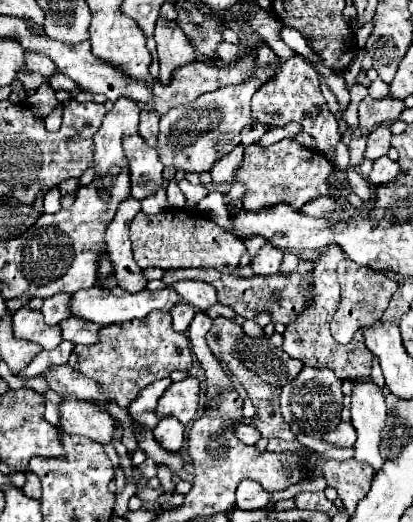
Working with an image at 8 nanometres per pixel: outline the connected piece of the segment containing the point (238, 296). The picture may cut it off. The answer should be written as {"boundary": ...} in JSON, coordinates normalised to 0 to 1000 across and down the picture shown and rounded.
{"boundary":[[[724,496],[724,508],[685,527],[685,523],[666,523],[666,527],[613,527],[603,534],[588,534],[579,527],[542,525],[521,515],[487,517],[494,513],[455,513],[433,515],[433,519],[400,519],[400,531],[395,531],[395,542],[404,550],[414,550],[424,538],[438,538],[438,534],[472,534],[487,536],[504,544],[511,544],[525,557],[528,579],[535,584],[550,584],[559,588],[574,603],[584,603],[588,611],[613,611],[617,603],[646,596],[656,600],[656,615],[661,619],[685,619],[685,623],[705,623],[714,619],[714,611],[738,596],[743,588],[743,573],[748,573],[748,561],[753,561],[753,519],[763,515],[758,511],[758,500],[738,500],[738,496]]]}

